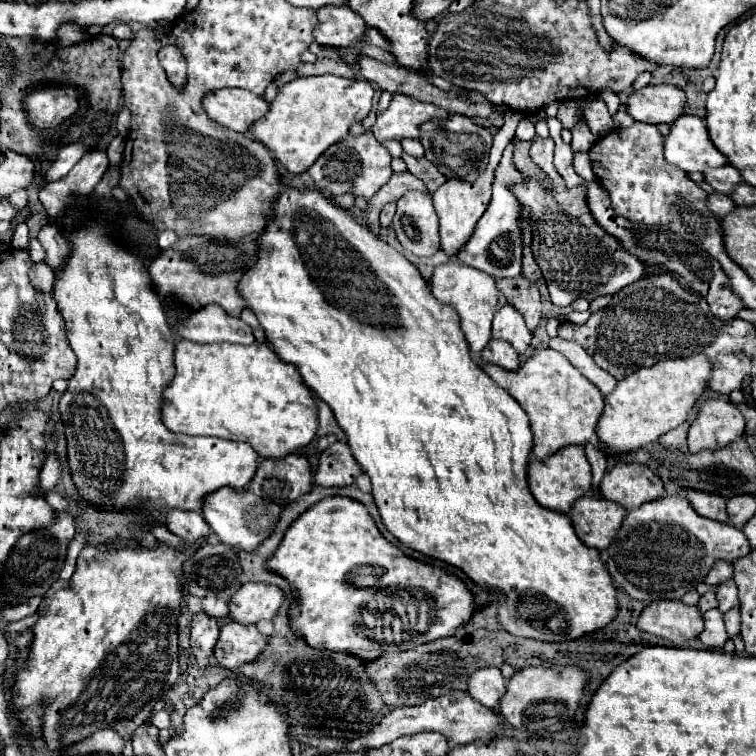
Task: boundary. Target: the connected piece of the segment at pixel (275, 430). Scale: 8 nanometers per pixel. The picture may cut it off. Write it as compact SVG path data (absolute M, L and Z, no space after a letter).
M204 305L202 309L192 311L190 317L178 325L178 335L184 339L176 341L174 347L176 375L162 393L164 405L160 409L162 421L170 431L244 441L252 445L262 459L282 459L290 453L296 453L316 437L316 401L310 389L302 383L298 369L282 363L266 343L256 343L252 329L240 317L226 313L220 305Z

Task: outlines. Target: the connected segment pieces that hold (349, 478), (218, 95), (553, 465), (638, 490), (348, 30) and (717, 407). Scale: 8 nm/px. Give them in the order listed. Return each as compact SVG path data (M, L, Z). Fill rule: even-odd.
M342 441L326 447L320 455L320 465L316 471L316 485L320 487L346 487L362 473L350 447Z
M214 89L202 97L202 107L206 115L238 133L248 133L248 127L266 113L268 103L242 89Z
M580 445L562 447L552 457L542 461L538 461L536 457L530 457L528 461L528 487L536 497L536 501L548 509L568 513L570 505L574 505L578 497L590 491L590 485L592 485L592 471Z
M622 461L606 471L598 489L604 499L620 503L626 509L654 501L664 493L662 481L646 465Z
M324 5L316 9L316 15L318 15L318 23L312 35L314 35L314 41L320 45L354 45L362 39L366 31L364 21L348 5Z
M708 399L700 405L696 419L688 429L688 449L718 449L728 445L732 439L744 435L742 411L726 399Z

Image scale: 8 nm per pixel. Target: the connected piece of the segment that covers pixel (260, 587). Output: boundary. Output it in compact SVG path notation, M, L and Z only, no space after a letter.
M244 583L230 597L228 617L236 623L258 623L262 619L272 619L282 601L284 593L276 585Z

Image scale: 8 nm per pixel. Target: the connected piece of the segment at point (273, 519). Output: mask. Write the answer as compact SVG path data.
M222 487L204 497L202 505L202 517L210 525L210 529L220 537L222 543L226 545L236 545L244 551L254 551L264 539L270 537L274 531L278 517L280 517L280 507L268 501L262 501L254 493L246 489L230 489Z

